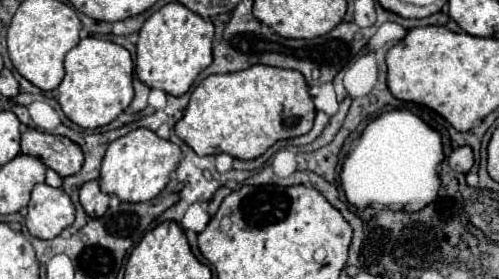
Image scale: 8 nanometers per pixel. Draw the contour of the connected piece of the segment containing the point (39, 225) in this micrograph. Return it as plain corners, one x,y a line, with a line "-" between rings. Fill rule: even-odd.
40,183
28,203
26,227
38,239
54,239
62,229
74,223
74,205
62,189

